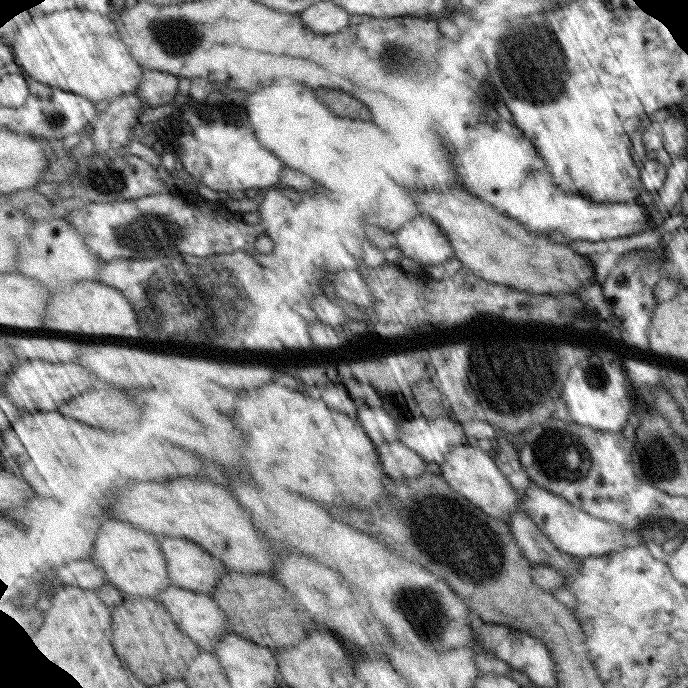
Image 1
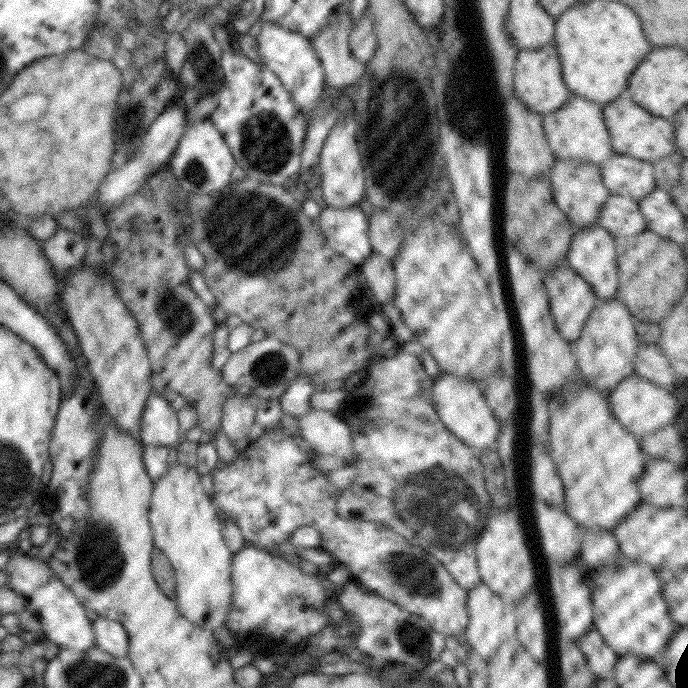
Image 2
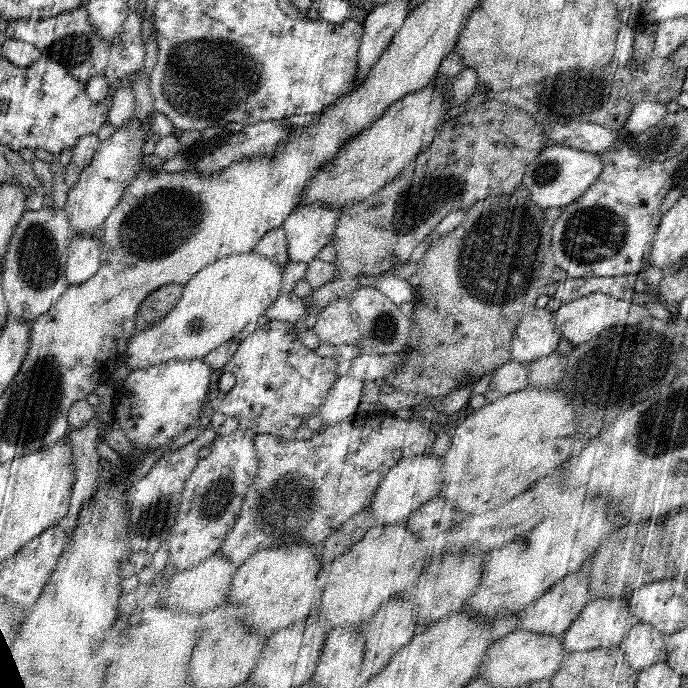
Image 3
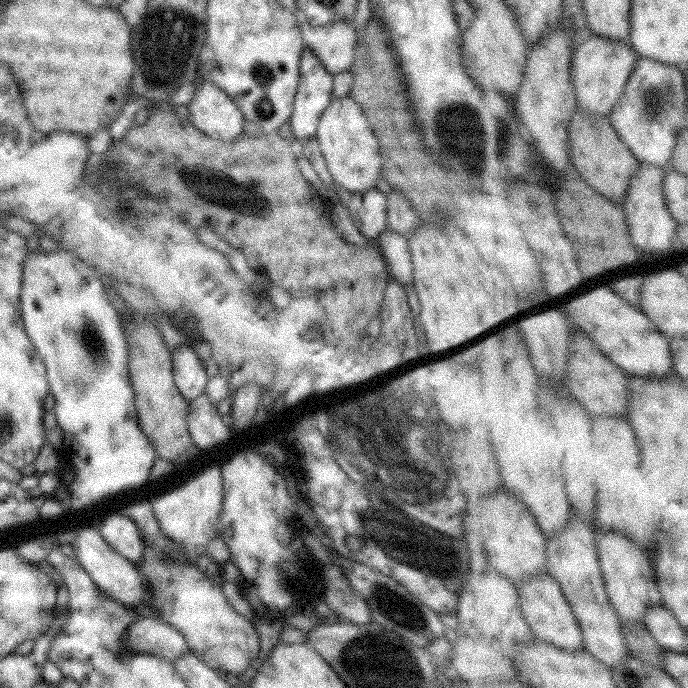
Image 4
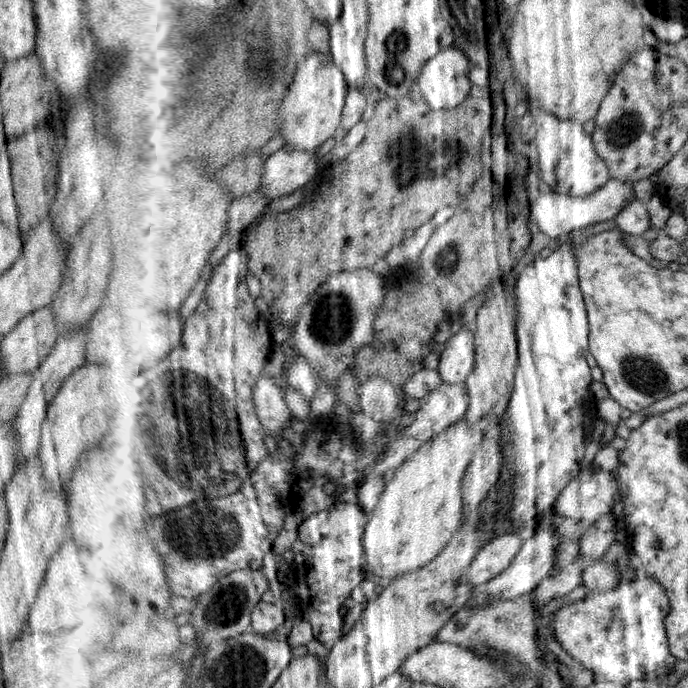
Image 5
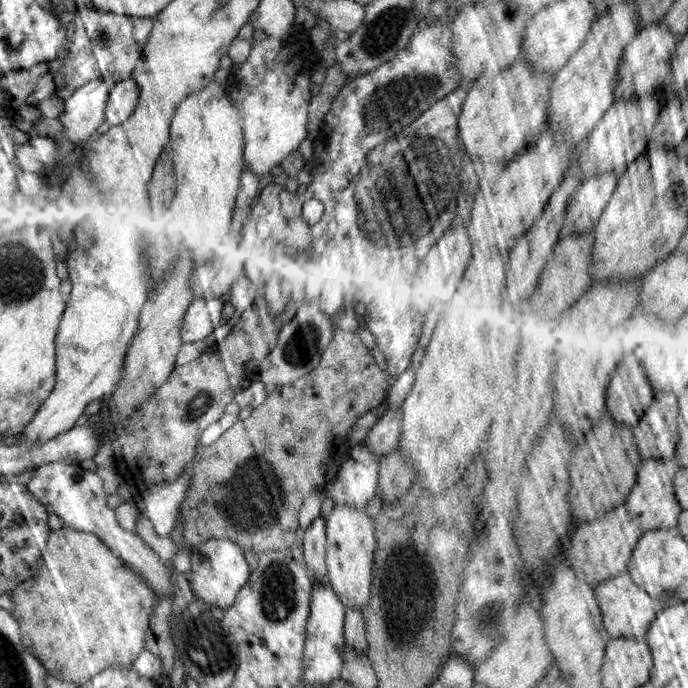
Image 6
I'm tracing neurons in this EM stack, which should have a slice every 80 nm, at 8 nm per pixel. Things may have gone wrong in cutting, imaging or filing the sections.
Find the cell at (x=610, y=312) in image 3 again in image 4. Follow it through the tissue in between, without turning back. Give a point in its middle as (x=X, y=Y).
(x=351, y=156)

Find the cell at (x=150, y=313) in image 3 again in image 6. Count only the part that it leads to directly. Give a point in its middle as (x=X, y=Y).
(x=161, y=185)

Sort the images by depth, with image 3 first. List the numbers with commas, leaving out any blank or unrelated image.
3, 2, 1, 6, 5, 4

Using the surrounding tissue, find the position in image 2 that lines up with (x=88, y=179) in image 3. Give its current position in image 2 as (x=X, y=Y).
(x=30, y=605)

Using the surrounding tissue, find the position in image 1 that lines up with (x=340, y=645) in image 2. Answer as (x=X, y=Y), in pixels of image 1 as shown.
(x=162, y=147)

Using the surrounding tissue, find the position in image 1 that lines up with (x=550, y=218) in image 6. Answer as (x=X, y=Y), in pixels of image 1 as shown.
(x=119, y=393)

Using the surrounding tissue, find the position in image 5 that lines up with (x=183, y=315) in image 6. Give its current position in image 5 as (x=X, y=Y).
(x=482, y=352)

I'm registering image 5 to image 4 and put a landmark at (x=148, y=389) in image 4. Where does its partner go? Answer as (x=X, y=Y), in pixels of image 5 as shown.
(x=496, y=369)

